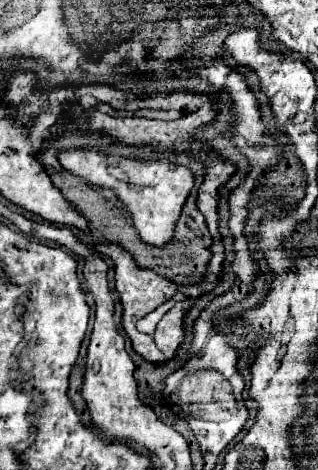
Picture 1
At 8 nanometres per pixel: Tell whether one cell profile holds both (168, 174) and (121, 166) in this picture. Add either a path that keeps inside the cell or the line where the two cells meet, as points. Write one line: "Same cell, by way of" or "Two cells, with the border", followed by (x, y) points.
Same cell, by way of (158, 178)

